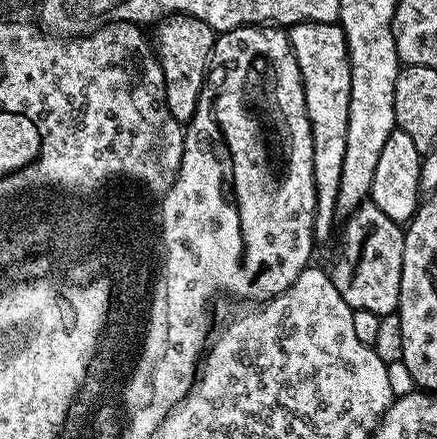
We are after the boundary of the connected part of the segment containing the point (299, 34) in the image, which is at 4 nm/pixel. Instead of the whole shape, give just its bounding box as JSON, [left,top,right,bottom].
[290,22,351,241]

